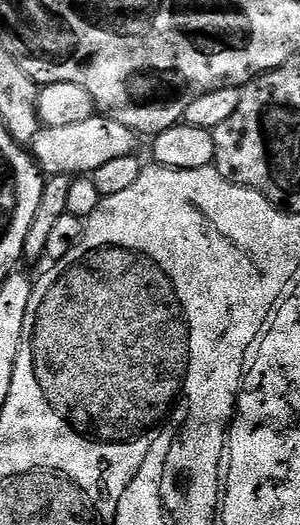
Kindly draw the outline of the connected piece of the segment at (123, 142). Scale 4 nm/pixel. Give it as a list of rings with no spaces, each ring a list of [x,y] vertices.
[[[95,115],[84,119],[84,123],[71,123],[69,127],[39,128],[38,134],[30,142],[28,149],[38,168],[47,178],[67,175],[93,175],[104,163],[112,159],[124,159],[124,155],[135,155],[139,152],[139,134],[133,133],[124,123]]]

